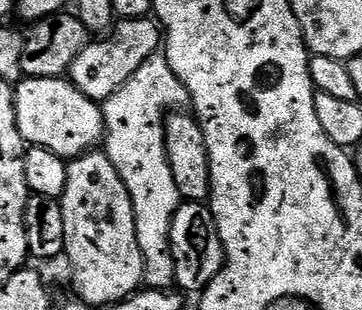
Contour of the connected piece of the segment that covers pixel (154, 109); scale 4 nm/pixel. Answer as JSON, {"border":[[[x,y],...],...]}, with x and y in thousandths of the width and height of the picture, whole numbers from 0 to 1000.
{"border":[[[425,181],[326,284],[298,316],[287,319],[282,352],[287,358],[287,452],[285,494],[298,500],[304,529],[337,568],[337,594],[348,594],[348,619],[359,619],[359,645],[370,671],[370,723],[381,761],[381,800],[392,800],[392,839],[398,842],[398,923],[414,935],[472,939],[486,923],[486,881],[481,877],[481,826],[475,790],[464,765],[475,713],[486,681],[503,661],[503,642],[492,606],[481,594],[481,568],[470,555],[470,516],[459,503],[459,452],[453,448],[453,387],[467,365],[489,348],[522,339],[525,319],[517,284],[492,258],[492,245],[475,229],[461,184]]]}

